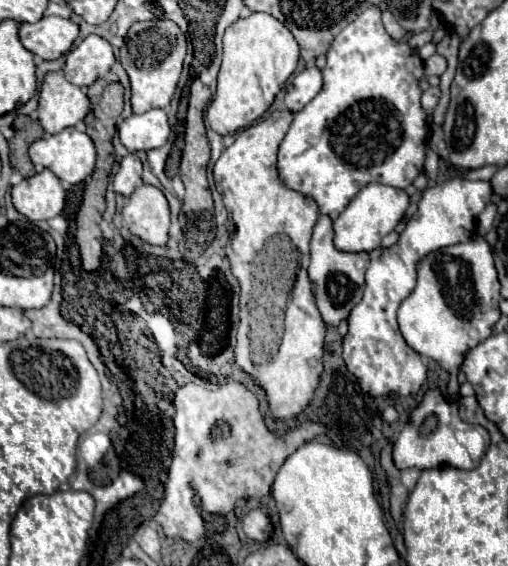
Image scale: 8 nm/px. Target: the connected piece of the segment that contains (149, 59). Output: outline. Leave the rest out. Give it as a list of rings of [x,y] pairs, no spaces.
[[[169,19],[141,21],[129,29],[125,37],[125,47],[121,49],[121,65],[131,79],[133,113],[145,113],[147,109],[169,105],[177,81],[181,77],[185,55],[187,55],[187,39],[179,29],[179,25]]]

